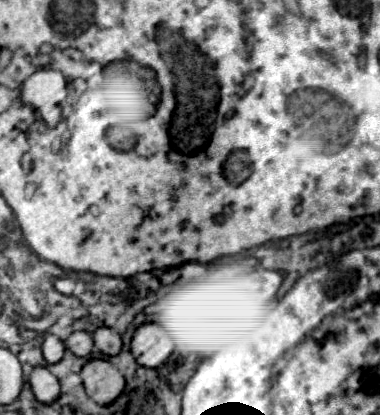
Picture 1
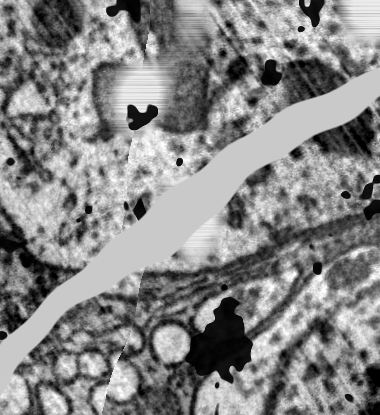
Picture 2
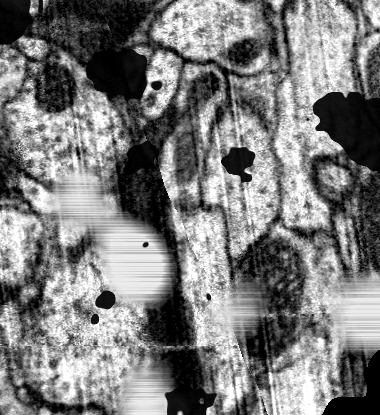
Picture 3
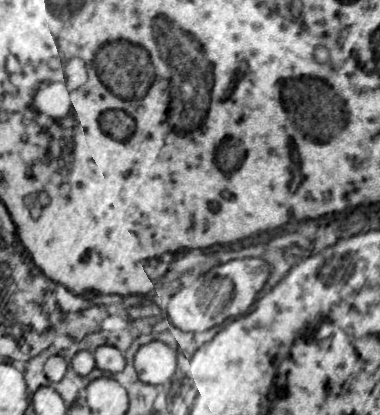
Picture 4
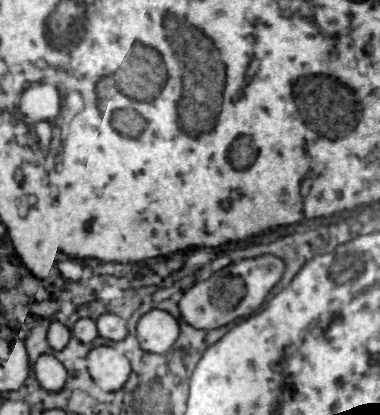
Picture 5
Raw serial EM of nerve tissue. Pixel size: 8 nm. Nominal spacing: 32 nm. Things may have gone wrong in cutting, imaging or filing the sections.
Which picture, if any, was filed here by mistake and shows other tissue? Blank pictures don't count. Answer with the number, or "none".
3

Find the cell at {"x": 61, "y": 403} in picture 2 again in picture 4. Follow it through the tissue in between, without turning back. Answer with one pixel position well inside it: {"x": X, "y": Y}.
{"x": 51, "y": 410}

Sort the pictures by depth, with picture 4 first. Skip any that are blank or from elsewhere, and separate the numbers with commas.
4, 5, 1, 2

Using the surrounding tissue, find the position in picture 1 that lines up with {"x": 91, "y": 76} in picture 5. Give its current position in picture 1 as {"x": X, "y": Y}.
{"x": 97, "y": 61}

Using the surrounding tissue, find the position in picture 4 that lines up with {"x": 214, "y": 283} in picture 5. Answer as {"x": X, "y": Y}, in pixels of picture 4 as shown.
{"x": 203, "y": 283}

